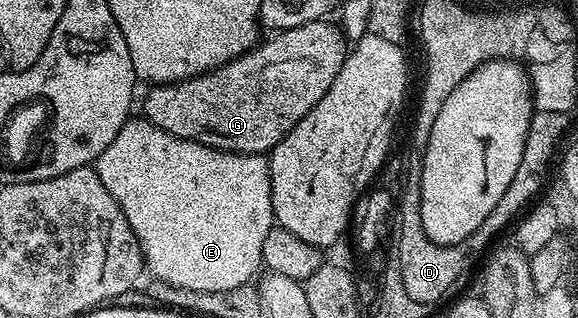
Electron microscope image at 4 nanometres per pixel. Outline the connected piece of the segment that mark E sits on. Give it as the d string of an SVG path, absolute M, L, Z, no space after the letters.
M137 115L123 123L107 151L97 157L95 168L103 187L111 191L127 223L131 223L148 272L150 269L156 280L187 291L231 291L231 287L248 285L258 276L263 239L275 225L268 156L228 153L191 139L179 139L179 135L171 135Z

